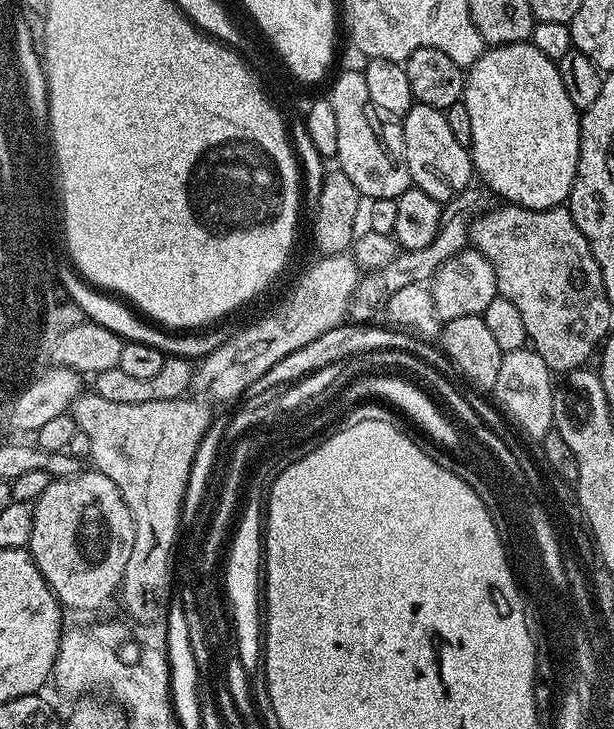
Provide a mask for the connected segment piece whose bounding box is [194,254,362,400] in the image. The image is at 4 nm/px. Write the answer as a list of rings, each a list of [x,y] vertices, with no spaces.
[[[348,254],[320,256],[317,261],[293,282],[292,289],[265,316],[238,329],[229,340],[228,337],[221,339],[220,345],[199,361],[194,372],[195,391],[205,392],[200,394],[213,396],[216,400],[243,397],[250,382],[262,378],[262,374],[266,374],[270,366],[282,362],[286,354],[294,354],[294,350],[306,346],[306,342],[314,342],[318,334],[326,334],[326,330],[345,323],[361,269]]]

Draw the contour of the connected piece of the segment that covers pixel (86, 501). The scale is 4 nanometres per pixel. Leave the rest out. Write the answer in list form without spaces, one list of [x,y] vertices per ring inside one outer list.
[[[95,470],[81,471],[75,476],[53,479],[34,501],[34,530],[30,530],[27,551],[38,566],[52,593],[65,609],[100,608],[117,595],[130,550],[134,550],[134,522],[118,486]]]

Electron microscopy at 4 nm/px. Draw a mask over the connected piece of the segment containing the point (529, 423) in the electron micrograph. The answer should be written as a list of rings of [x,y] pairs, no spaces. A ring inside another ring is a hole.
[[[528,346],[504,353],[502,366],[498,366],[498,382],[494,395],[500,403],[501,410],[505,412],[503,415],[516,428],[520,427],[530,439],[536,442],[543,441],[544,435],[553,431],[554,428],[552,422],[554,383],[552,384],[552,379],[554,379],[552,369],[548,368],[546,362],[542,362],[540,355]]]

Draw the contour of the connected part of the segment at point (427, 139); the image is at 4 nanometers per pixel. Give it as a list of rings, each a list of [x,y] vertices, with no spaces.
[[[413,103],[403,116],[406,166],[415,187],[426,190],[430,198],[441,202],[456,199],[474,180],[474,169],[469,149],[454,139],[454,133],[447,124],[444,112],[425,104]]]

